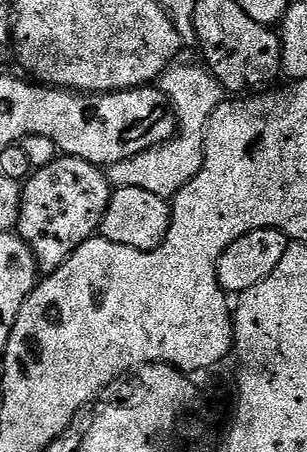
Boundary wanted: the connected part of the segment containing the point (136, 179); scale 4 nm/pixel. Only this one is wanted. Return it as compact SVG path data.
M175 64L162 75L160 89L170 97L170 105L174 107L174 115L178 117L176 136L163 146L109 166L111 187L144 188L151 190L156 196L170 200L200 172L206 155L206 126L210 123L214 109L223 102L224 91L209 69L199 66Z

